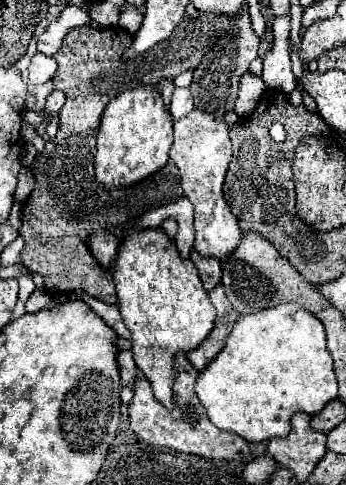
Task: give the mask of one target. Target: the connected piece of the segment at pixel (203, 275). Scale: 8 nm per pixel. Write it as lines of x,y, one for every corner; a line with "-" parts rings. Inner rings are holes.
196,251
190,253
190,261
196,265
198,273
200,273
200,279
204,283
204,289
206,291
212,291
218,283
220,283
220,277
222,277
222,269
220,269
220,263
216,259
204,259
202,255
198,255

